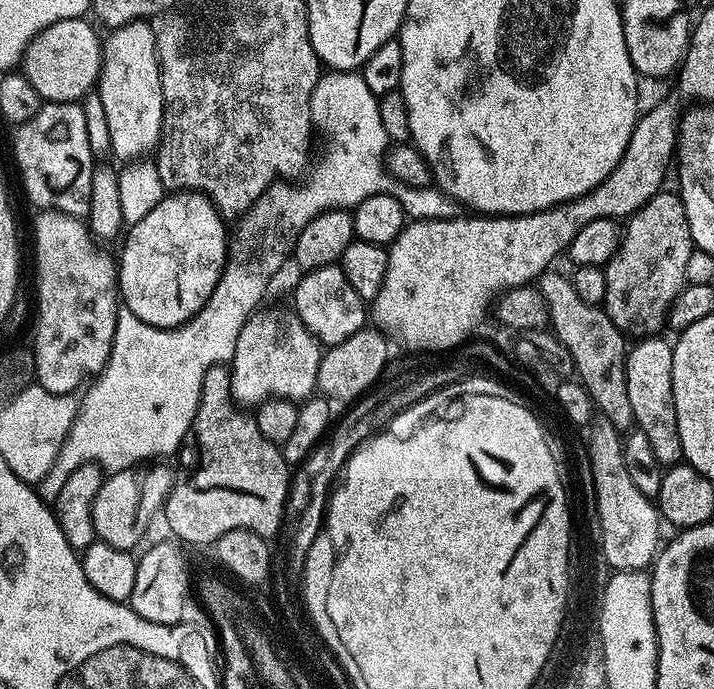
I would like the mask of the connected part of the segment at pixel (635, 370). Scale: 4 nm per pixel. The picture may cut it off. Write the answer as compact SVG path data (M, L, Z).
M659 335L640 338L627 349L626 390L634 410L635 427L646 434L654 450L654 458L662 466L679 464L684 460L682 438L678 438L678 414L674 410L674 374L672 373L672 344Z

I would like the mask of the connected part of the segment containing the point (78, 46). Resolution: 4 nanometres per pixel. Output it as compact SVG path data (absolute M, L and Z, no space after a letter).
M87 19L59 20L43 28L36 37L28 44L22 57L22 75L38 90L41 101L54 104L75 104L83 101L84 96L97 87L100 78L100 54L102 40L96 32L87 24Z

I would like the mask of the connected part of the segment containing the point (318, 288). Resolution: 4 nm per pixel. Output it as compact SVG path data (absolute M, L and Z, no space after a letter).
M337 265L322 266L313 272L303 273L290 300L291 303L296 303L294 305L296 317L321 345L331 346L338 342L346 342L350 334L365 327L366 302L358 294L358 290L354 290L350 282L346 282L346 274Z

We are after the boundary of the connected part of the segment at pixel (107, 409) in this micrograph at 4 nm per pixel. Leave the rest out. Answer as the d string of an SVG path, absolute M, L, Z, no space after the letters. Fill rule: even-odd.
M331 70L325 71L321 75L320 81L314 86L314 94L312 95L312 122L317 133L320 132L324 136L328 136L328 141L324 144L324 157L320 161L311 165L310 171L307 173L308 184L296 184L300 182L277 182L271 184L259 198L255 200L251 208L239 217L238 223L244 233L241 234L240 240L233 239L228 246L228 259L224 262L224 273L220 275L220 281L215 290L210 294L210 298L204 303L204 308L196 316L186 324L181 324L179 328L171 330L166 328L155 328L146 322L142 322L142 318L135 316L126 307L121 307L116 313L116 333L114 334L114 342L110 350L110 358L108 365L104 367L103 372L91 381L90 387L79 397L78 407L76 410L76 417L70 426L68 436L64 439L62 450L58 454L58 458L54 462L54 466L50 466L50 470L46 474L46 478L40 481L38 491L40 497L46 502L55 501L58 490L62 490L62 486L66 486L66 478L70 478L70 474L74 474L74 470L78 470L78 466L83 464L98 464L101 469L107 470L109 473L127 472L135 469L143 460L147 462L156 462L161 458L168 458L164 456L175 457L179 453L182 445L187 441L189 432L192 431L192 423L194 422L194 414L200 405L200 395L202 394L202 378L206 378L206 370L215 364L227 365L232 359L234 350L238 346L238 334L242 330L242 326L246 326L246 322L252 317L252 313L261 307L260 299L265 299L268 296L268 283L270 278L277 270L284 264L289 263L290 260L290 245L293 243L294 237L301 232L306 226L306 222L310 222L318 214L329 212L335 208L343 208L345 210L355 209L356 205L361 204L367 196L373 196L379 192L387 192L396 199L399 204L404 207L405 217L412 220L450 220L457 215L457 205L444 195L443 192L437 190L435 187L429 186L426 188L407 188L399 184L392 176L384 171L384 153L390 147L390 141L385 131L385 127L381 123L381 115L379 114L379 99L370 90L370 86L366 86L363 75L359 71L354 72L334 72ZM248 232L268 232L264 236L264 240L252 240L252 236Z

